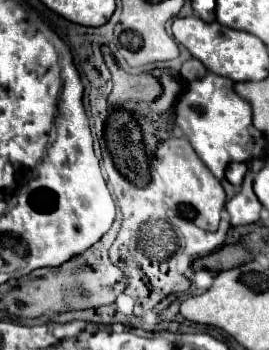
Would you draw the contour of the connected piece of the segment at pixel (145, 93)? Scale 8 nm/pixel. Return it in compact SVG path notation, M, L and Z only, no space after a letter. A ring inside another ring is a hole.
M104 49L102 55L104 55L104 61L112 73L112 81L114 81L114 89L108 97L108 101L112 105L120 105L124 101L146 101L146 103L150 103L160 95L162 85L158 83L158 79L148 75L148 83L146 83L144 75L130 75L130 73L122 71L116 65L110 49Z

